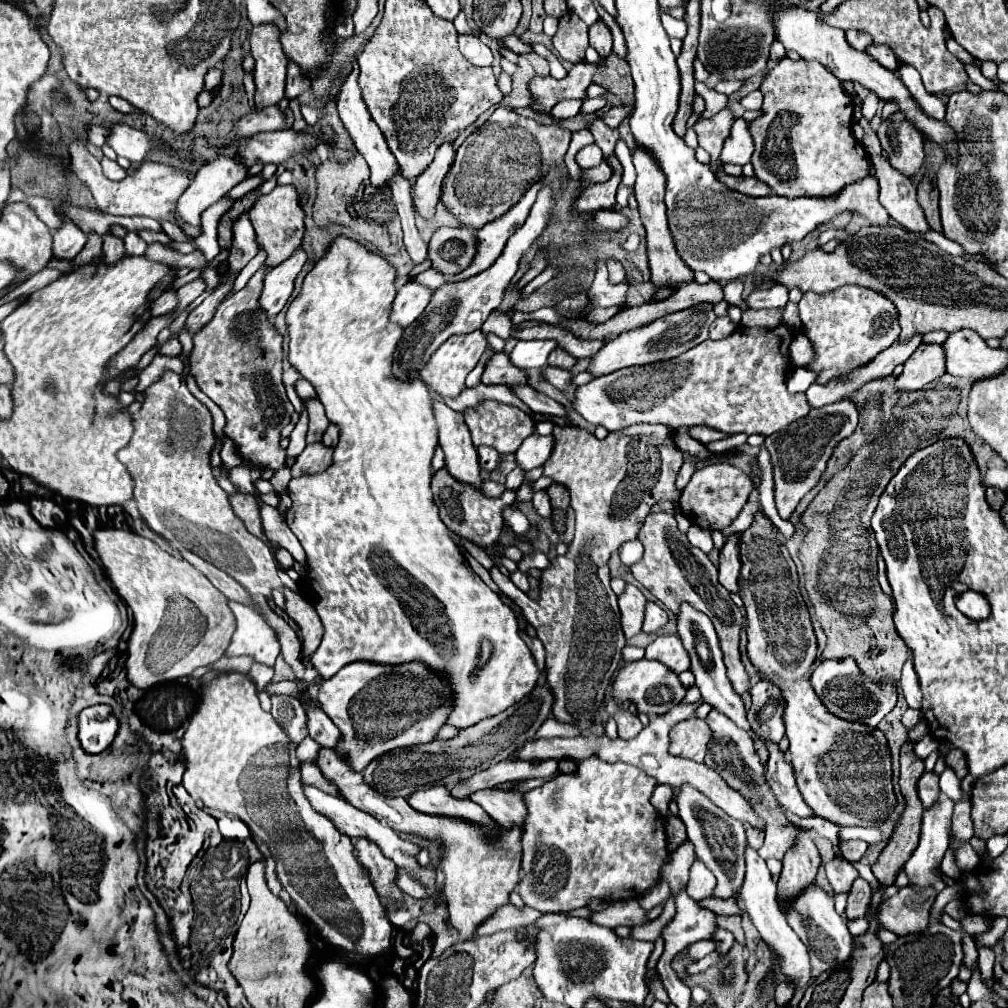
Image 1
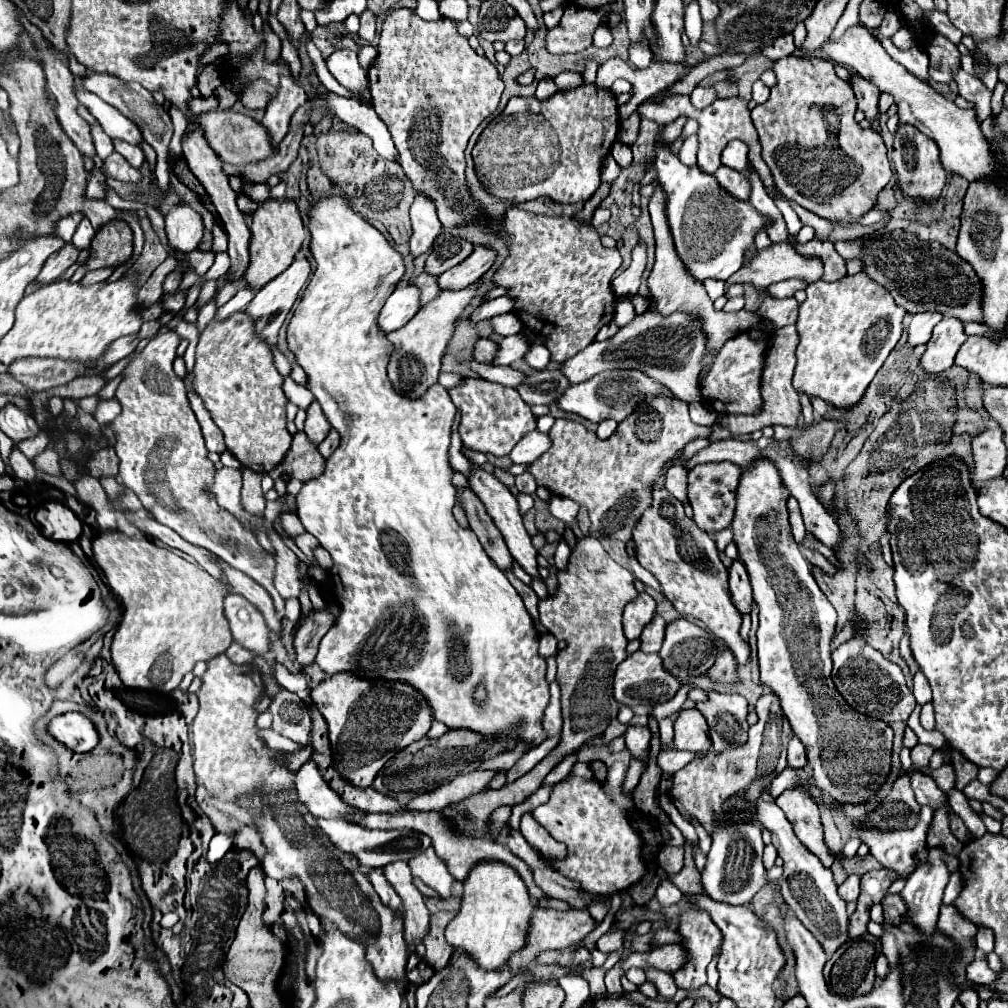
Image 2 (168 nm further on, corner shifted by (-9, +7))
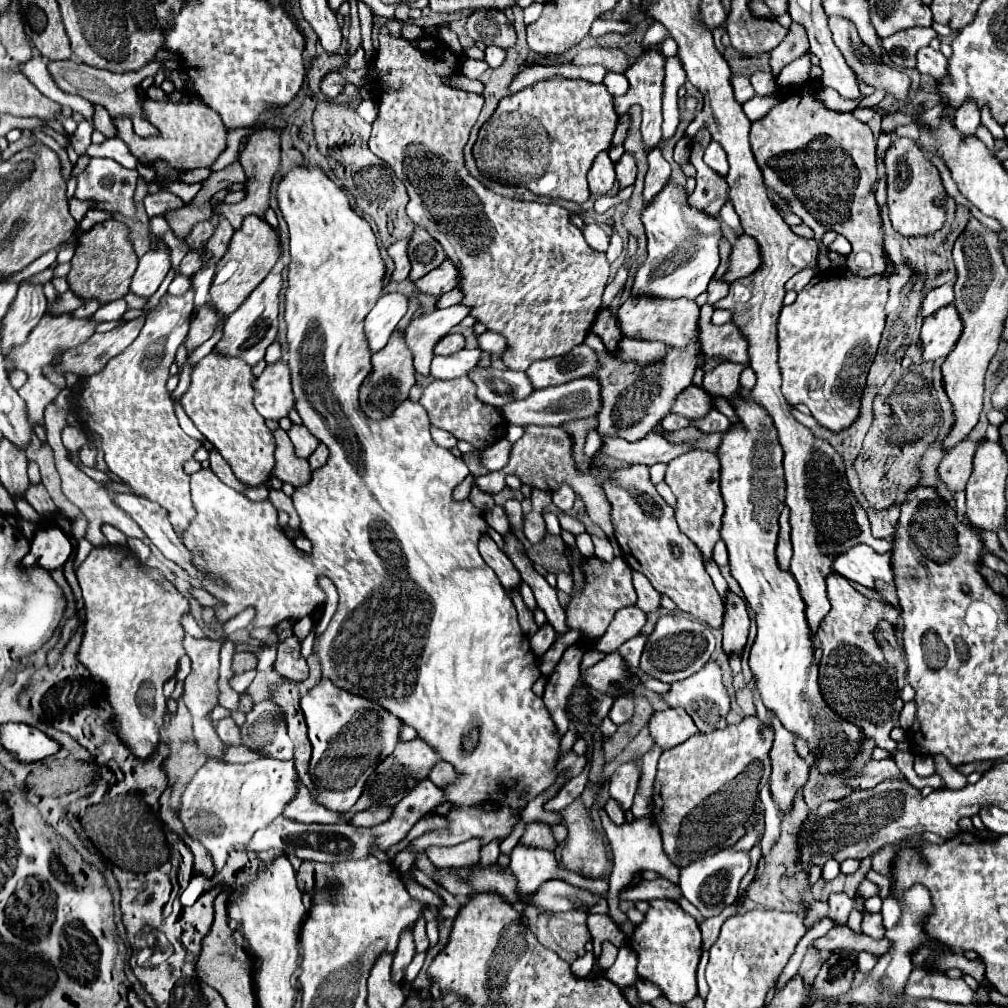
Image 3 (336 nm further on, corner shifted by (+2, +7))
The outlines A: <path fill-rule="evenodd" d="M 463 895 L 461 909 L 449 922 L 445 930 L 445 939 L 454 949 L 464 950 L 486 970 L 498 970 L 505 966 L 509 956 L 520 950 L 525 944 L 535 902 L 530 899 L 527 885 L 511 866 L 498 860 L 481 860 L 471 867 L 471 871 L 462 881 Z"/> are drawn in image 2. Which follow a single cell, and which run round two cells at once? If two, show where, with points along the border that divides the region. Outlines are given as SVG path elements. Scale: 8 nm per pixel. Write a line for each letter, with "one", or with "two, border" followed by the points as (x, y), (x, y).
A: one

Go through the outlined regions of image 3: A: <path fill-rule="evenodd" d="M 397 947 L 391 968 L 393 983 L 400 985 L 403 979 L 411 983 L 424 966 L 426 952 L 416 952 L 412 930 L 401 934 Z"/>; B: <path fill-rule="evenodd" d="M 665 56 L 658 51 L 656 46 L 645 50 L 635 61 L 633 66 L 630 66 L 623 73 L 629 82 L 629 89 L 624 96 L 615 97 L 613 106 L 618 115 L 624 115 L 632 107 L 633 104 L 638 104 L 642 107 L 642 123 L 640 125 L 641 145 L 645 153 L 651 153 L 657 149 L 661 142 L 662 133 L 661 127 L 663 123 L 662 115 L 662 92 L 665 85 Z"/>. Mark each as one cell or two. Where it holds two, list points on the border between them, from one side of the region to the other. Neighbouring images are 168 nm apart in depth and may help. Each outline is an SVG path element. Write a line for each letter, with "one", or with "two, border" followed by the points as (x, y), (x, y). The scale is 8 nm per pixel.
A: two, border (417, 952), (404, 970), (404, 978)
B: one

